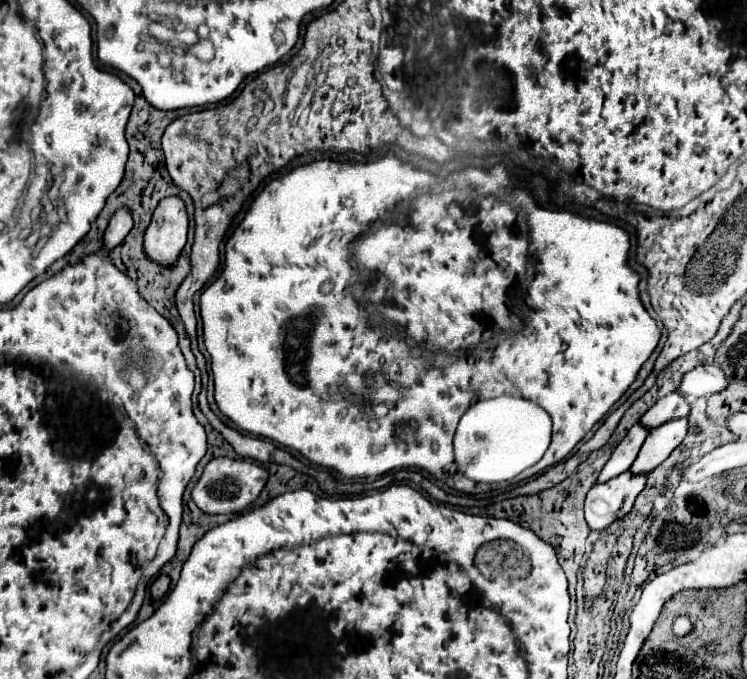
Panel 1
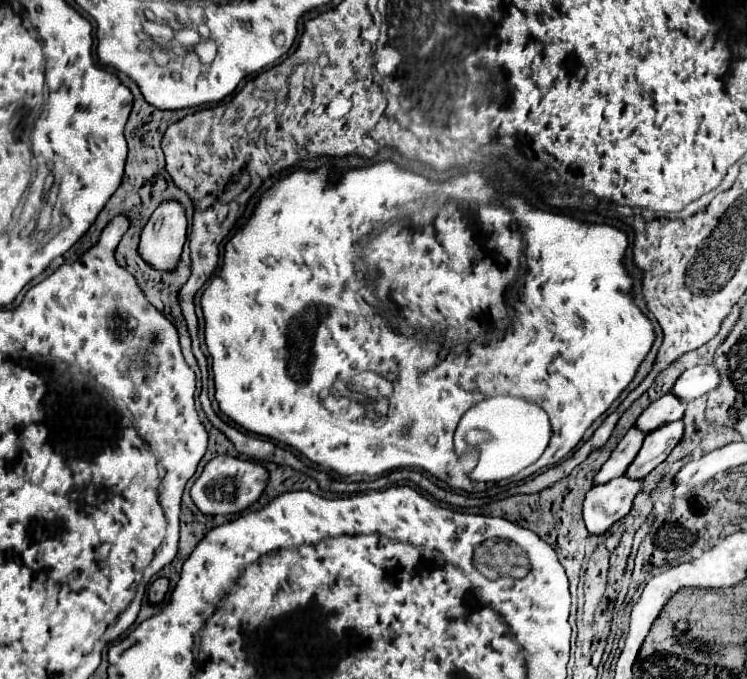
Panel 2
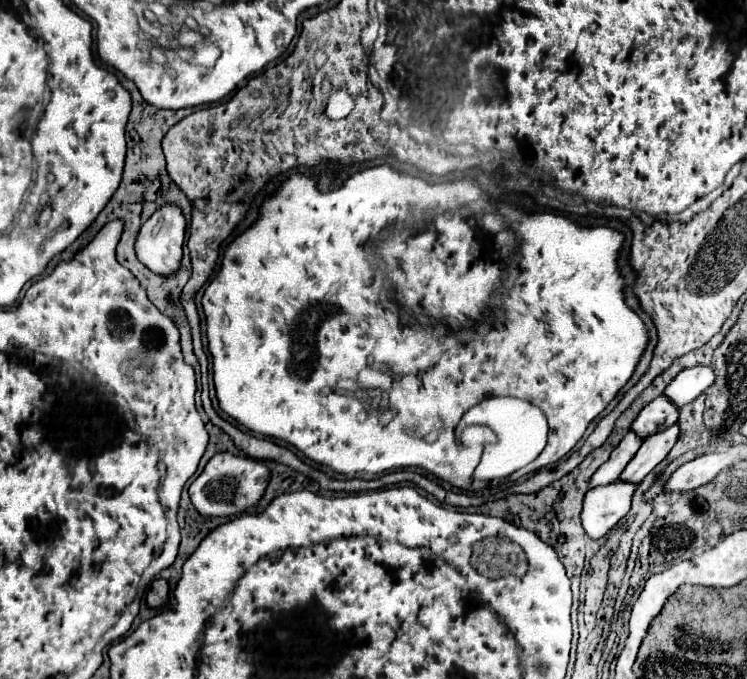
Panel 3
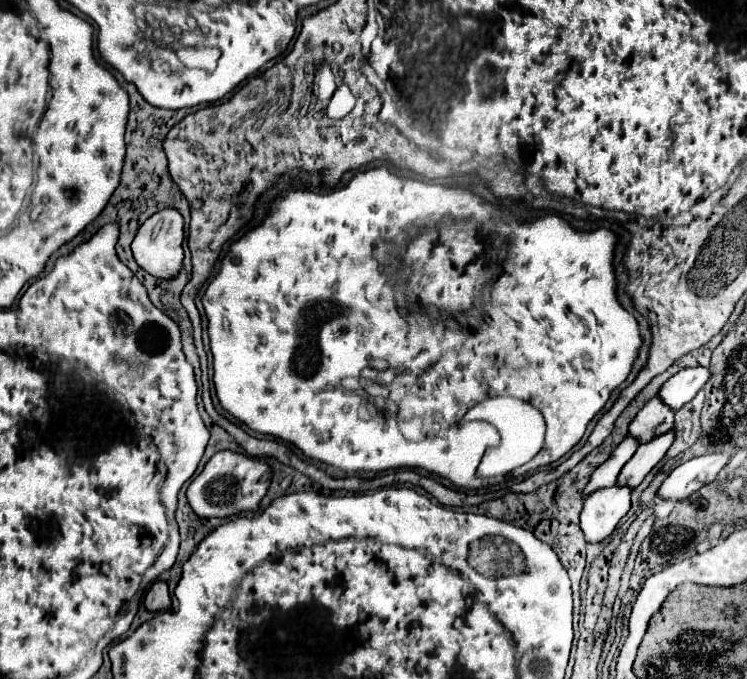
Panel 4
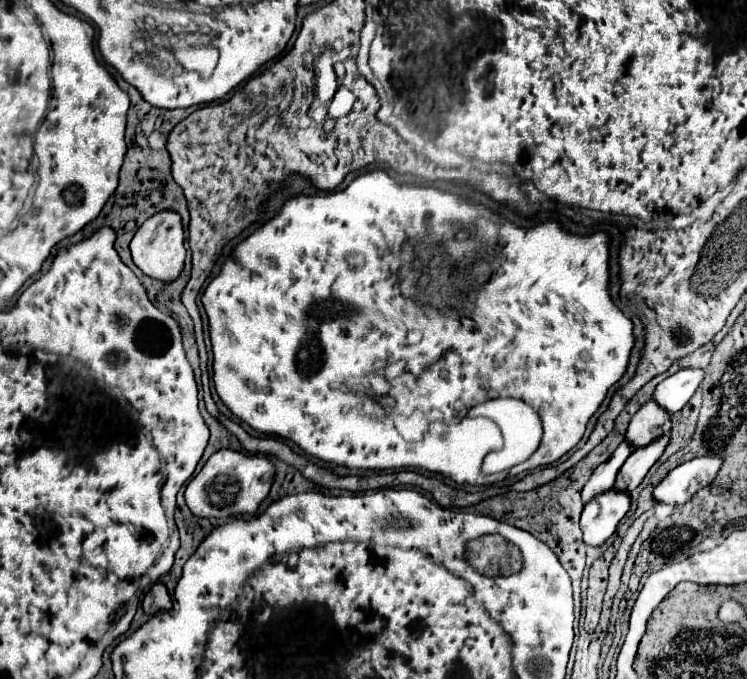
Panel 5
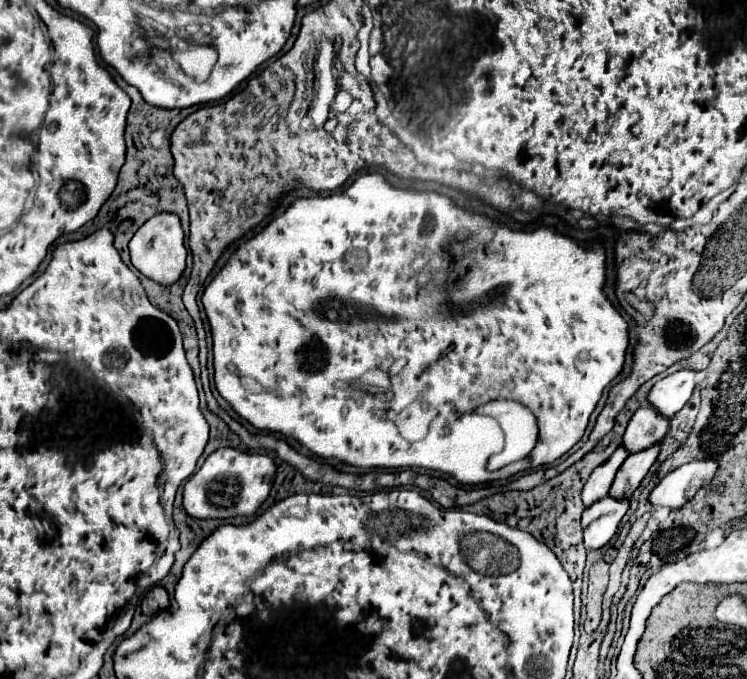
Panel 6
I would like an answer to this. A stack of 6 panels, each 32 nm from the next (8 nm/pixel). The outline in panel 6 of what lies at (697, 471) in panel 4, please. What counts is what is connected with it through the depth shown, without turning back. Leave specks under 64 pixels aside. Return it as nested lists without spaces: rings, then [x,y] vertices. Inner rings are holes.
[[[704,458],[688,462],[666,474],[660,480],[660,484],[650,492],[648,500],[652,506],[678,510],[696,494],[698,488],[710,484],[714,472],[716,472],[716,460]]]

